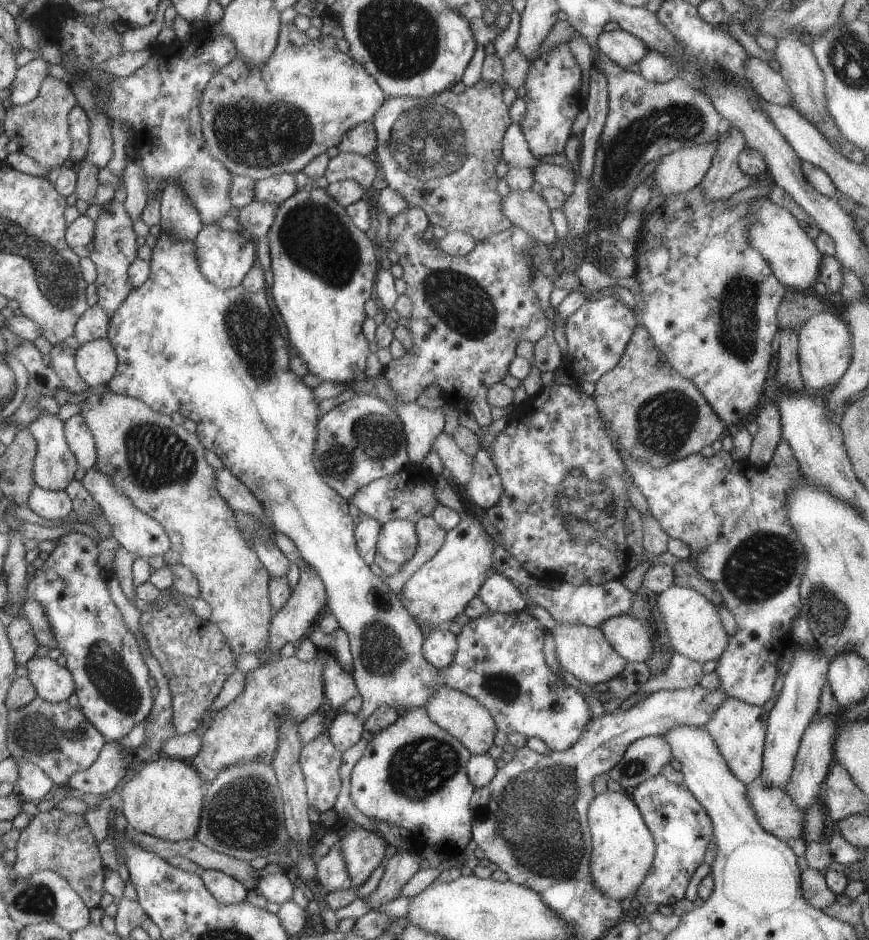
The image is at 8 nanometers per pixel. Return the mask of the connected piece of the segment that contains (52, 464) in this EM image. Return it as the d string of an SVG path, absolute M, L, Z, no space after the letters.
M48 413L26 428L30 430L37 442L37 454L33 464L34 483L46 490L65 491L66 486L75 480L75 473L79 465L66 441L64 422L57 415Z

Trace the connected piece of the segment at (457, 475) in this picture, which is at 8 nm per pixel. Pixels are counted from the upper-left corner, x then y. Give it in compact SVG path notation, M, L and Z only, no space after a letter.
M441 432L432 442L432 452L437 452L444 468L452 473L454 483L462 489L472 478L474 456L468 456L460 449L450 434Z

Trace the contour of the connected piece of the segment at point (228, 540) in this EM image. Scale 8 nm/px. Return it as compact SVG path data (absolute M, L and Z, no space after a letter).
M111 391L92 394L78 408L94 436L96 468L112 478L114 488L130 498L138 511L156 520L166 530L171 541L171 550L179 555L179 563L194 574L200 586L200 597L210 605L212 614L209 621L218 626L220 632L226 636L232 652L235 655L266 652L270 618L274 614L269 598L271 577L266 566L242 536L234 510L218 492L216 469L206 462L206 448L197 434L188 432L182 424L176 424L170 415L152 410L146 402Z

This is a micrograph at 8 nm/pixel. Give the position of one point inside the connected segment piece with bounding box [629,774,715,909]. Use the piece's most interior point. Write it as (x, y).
(682, 831)

